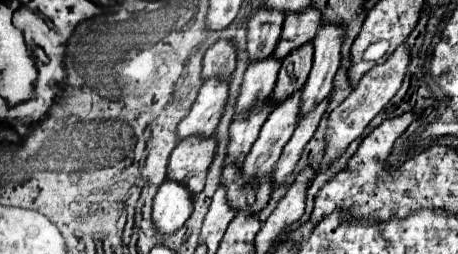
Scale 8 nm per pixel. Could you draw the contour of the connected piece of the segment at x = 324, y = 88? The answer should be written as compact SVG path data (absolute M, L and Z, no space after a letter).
M326 23L318 29L314 37L314 63L310 77L304 85L302 95L302 115L318 101L322 101L332 91L334 75L342 61L342 43L344 43L346 31L340 23Z

